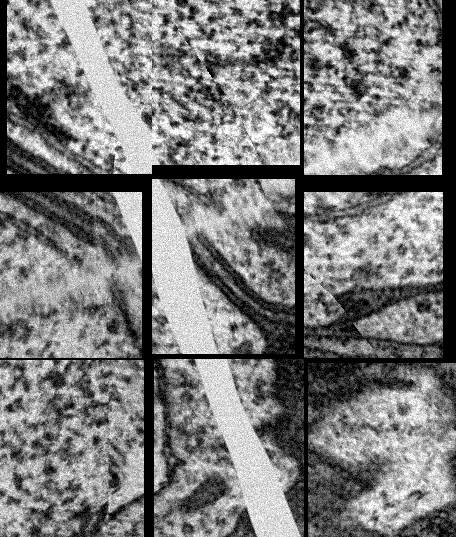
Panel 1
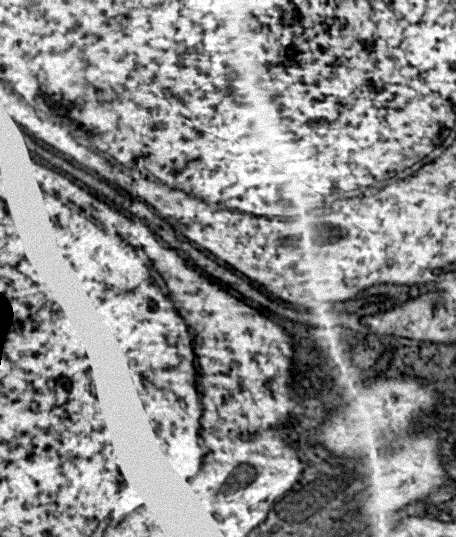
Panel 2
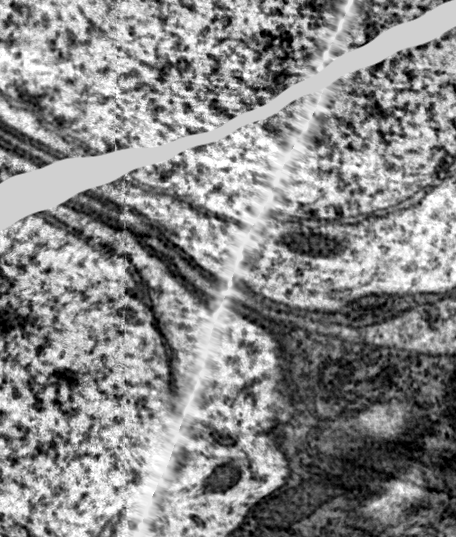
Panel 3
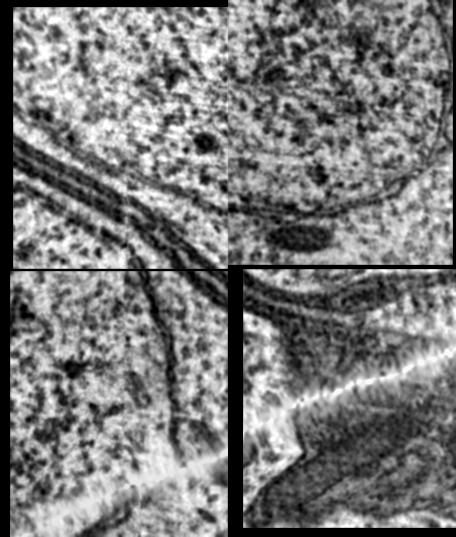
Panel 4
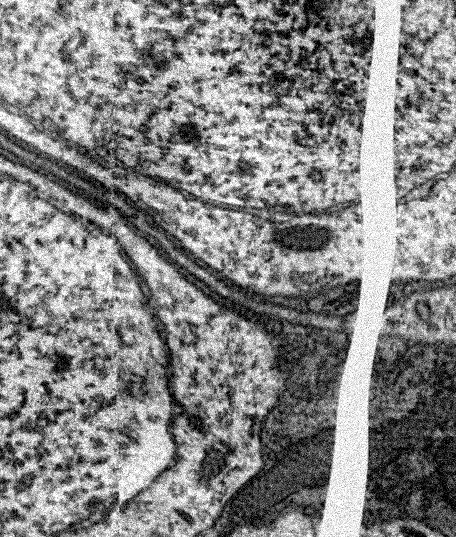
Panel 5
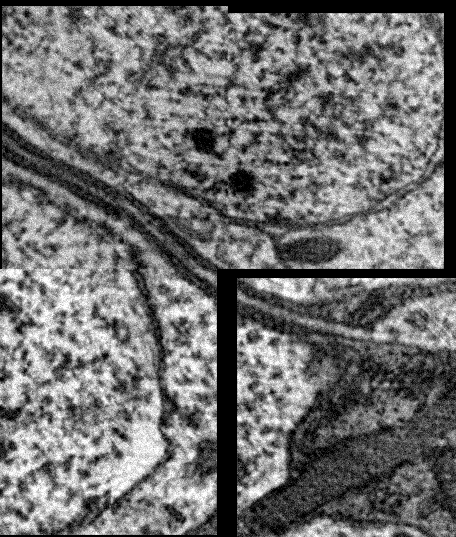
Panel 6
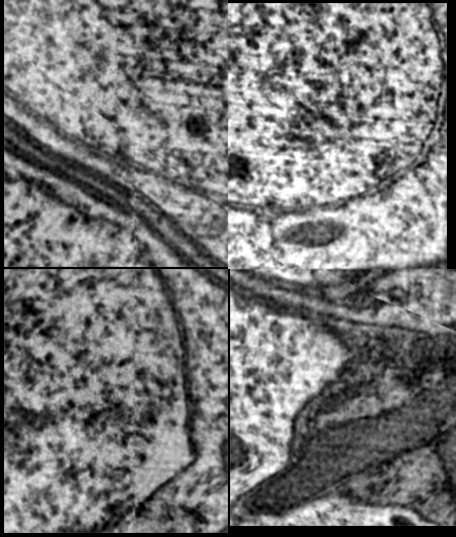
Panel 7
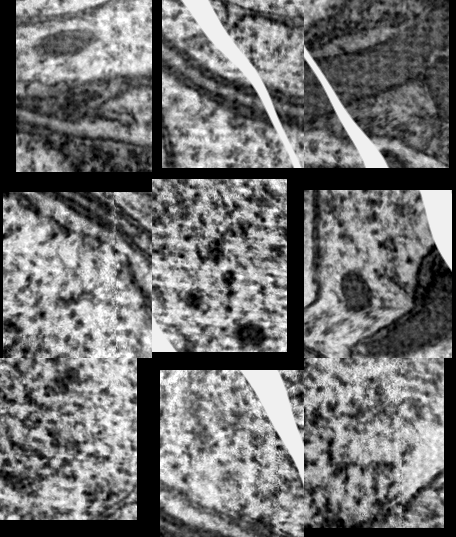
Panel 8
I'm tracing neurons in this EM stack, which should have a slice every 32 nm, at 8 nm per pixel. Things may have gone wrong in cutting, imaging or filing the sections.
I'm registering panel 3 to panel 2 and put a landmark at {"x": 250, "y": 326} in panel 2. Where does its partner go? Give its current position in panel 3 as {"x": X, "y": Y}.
{"x": 229, "y": 328}

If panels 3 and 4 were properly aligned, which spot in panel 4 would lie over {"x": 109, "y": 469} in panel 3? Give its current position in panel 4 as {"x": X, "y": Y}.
{"x": 108, "y": 457}

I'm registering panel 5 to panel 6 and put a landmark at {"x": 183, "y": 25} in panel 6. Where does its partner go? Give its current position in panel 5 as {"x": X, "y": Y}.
{"x": 174, "y": 19}

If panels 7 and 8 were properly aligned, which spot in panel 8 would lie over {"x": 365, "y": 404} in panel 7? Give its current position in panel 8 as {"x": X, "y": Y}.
{"x": 350, "y": 39}

